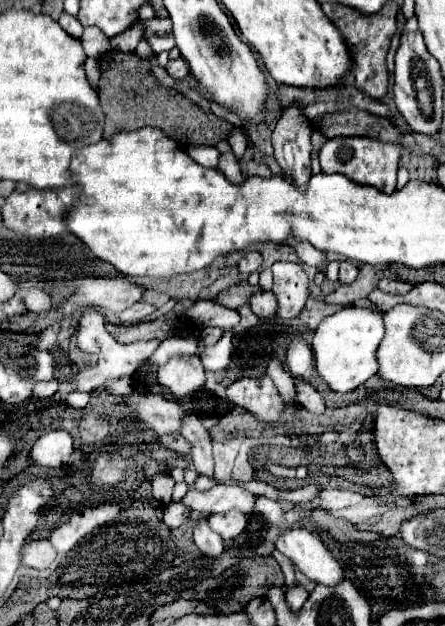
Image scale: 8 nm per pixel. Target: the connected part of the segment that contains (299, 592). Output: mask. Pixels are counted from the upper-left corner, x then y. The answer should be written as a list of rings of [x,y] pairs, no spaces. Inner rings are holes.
[[[303,586],[287,588],[287,604],[291,606],[291,610],[299,610],[305,604],[307,596],[309,596],[309,592]]]

